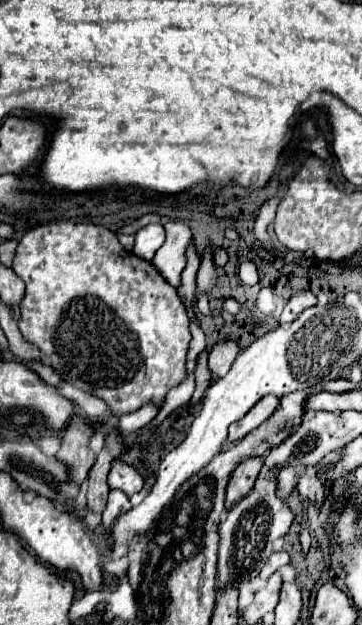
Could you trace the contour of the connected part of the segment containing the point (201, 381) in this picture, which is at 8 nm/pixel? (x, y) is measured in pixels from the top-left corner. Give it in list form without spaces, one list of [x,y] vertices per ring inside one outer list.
[[[204,351],[198,359],[198,365],[196,365],[196,391],[194,391],[192,403],[198,403],[204,397],[204,391],[210,385],[210,377],[212,377],[212,373],[208,369],[208,353]]]

